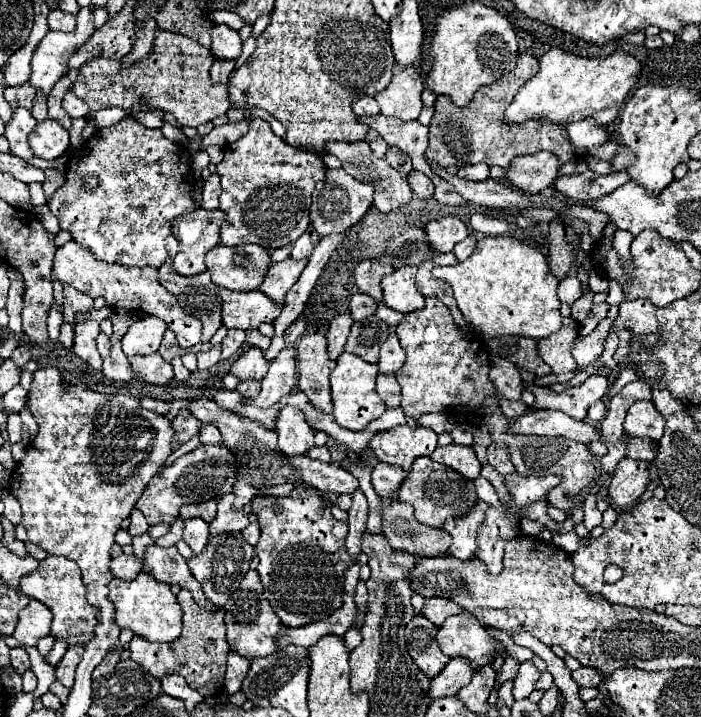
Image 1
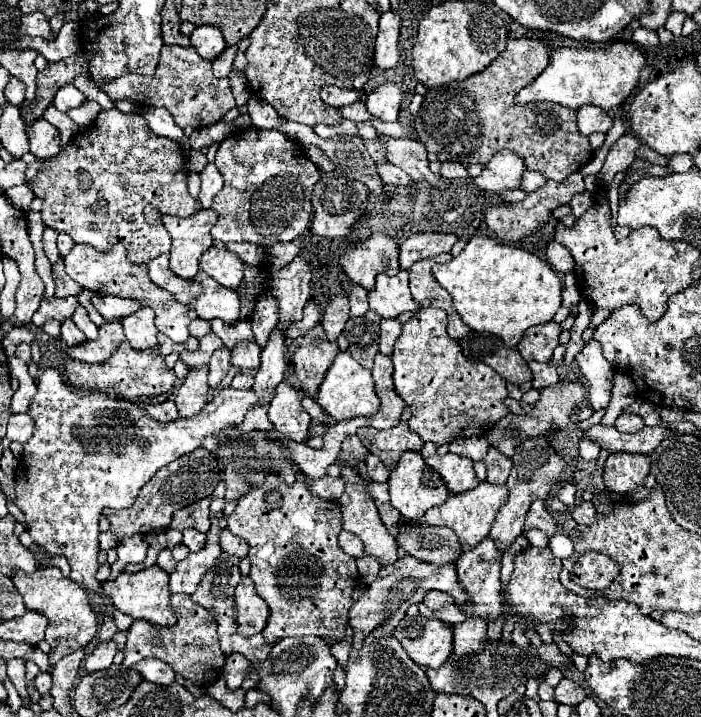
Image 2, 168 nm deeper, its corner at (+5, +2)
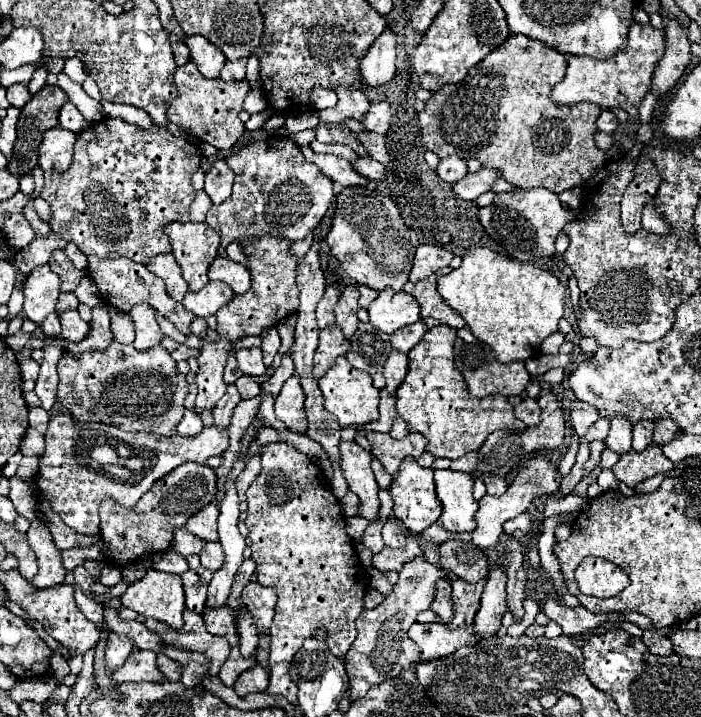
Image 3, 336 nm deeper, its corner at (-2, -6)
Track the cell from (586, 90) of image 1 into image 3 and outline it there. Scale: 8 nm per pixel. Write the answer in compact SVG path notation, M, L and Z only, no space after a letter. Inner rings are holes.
M633 24L629 28L627 46L621 52L617 52L615 56L611 56L607 60L595 60L595 58L587 58L587 56L571 56L567 60L567 74L559 84L553 86L551 98L555 100L555 104L563 104L563 106L571 106L571 104L579 104L579 102L593 102L599 108L611 108L611 110L621 108L621 110L629 112L630 121L624 129L625 137L620 144L620 147L627 152L634 145L635 132L639 128L637 121L639 102L651 88L653 72L655 72L655 66L661 60L663 52L665 52L665 32L663 30L657 30L653 26Z

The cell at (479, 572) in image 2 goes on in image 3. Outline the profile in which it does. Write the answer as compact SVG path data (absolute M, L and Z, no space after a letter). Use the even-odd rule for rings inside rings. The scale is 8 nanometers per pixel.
M455 578L451 582L451 586L453 586L453 604L455 604L455 610L457 610L455 618L449 622L451 628L473 624L473 618L475 618L485 582L487 582L487 578L479 580L477 584L471 584L471 582L465 582L465 580L459 580L459 578Z

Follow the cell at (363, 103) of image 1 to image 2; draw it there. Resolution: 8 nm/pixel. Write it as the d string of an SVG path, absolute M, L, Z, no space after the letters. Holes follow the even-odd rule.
M334 84L322 86L320 96L322 96L322 100L324 100L326 104L336 106L336 108L338 108L338 106L348 106L348 104L354 104L354 102L360 98L360 94L358 94L356 90L338 88L338 86L334 86Z

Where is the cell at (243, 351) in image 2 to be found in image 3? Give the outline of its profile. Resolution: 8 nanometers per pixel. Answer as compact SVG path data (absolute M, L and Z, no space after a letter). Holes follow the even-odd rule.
M243 348L243 350L237 350L235 356L237 356L237 362L239 362L239 370L243 374L249 374L249 376L265 374L261 348Z

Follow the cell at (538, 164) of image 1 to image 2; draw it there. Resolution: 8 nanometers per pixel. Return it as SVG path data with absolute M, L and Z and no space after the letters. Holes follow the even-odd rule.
M498 150L488 164L484 164L484 170L480 176L474 178L476 186L480 190L488 192L502 192L504 188L520 188L520 178L524 172L524 160L514 156L514 152Z

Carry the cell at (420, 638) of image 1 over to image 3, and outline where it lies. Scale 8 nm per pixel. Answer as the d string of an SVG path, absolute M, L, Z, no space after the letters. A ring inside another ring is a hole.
M415 622L407 634L421 648L419 662L431 662L451 656L457 648L473 646L477 642L471 626L453 630L443 622L431 622L431 624Z

